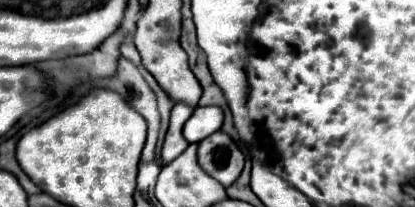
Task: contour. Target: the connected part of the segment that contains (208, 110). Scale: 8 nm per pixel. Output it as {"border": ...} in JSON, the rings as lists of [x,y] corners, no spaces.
{"border":[[[197,106],[191,118],[183,126],[187,142],[201,142],[203,138],[217,132],[223,124],[223,110],[217,106]]]}

